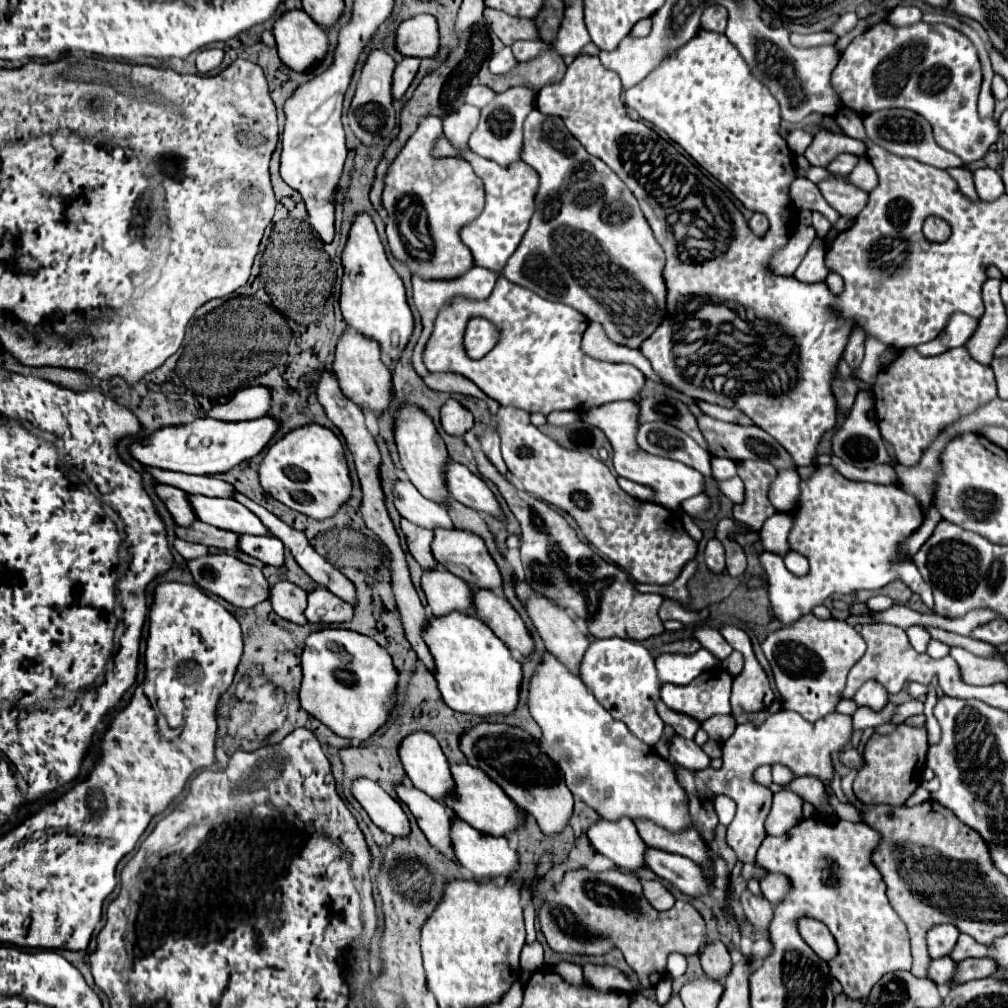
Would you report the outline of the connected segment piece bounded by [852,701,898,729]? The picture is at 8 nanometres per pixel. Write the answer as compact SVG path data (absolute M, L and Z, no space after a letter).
M888 701L886 707L880 709L880 711L884 711L884 713L878 713L878 711L874 713L872 707L862 707L862 709L858 709L858 711L852 715L852 719L854 719L854 729L868 729L868 727L876 727L876 725L890 723L892 717L896 715L896 709L898 709L898 705L892 703L892 701Z

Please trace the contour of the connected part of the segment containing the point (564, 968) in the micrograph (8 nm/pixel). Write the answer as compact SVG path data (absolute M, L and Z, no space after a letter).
M558 963L554 965L554 969L558 969L558 975L564 977L566 981L570 983L584 983L584 977L582 977L582 967L580 965L574 965L574 963Z

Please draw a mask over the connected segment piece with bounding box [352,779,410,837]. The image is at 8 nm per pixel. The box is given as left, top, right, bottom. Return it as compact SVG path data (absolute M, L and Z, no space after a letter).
M358 779L352 787L354 797L366 809L370 819L392 837L408 837L410 835L410 819L402 807L402 803L390 797L382 787L378 787L370 779Z

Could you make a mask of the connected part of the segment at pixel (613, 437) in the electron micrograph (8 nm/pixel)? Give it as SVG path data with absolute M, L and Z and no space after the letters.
M616 401L616 403L602 405L598 409L582 413L582 421L598 427L608 437L608 441L612 443L612 449L614 449L614 469L620 477L626 477L626 479L642 483L642 485L650 485L652 489L656 489L654 503L666 505L668 509L678 509L684 499L694 497L704 489L704 475L692 467L686 467L684 463L654 457L638 447L638 443L636 443L636 433L640 427L640 421L638 421L640 409L638 407L640 407L638 401Z

